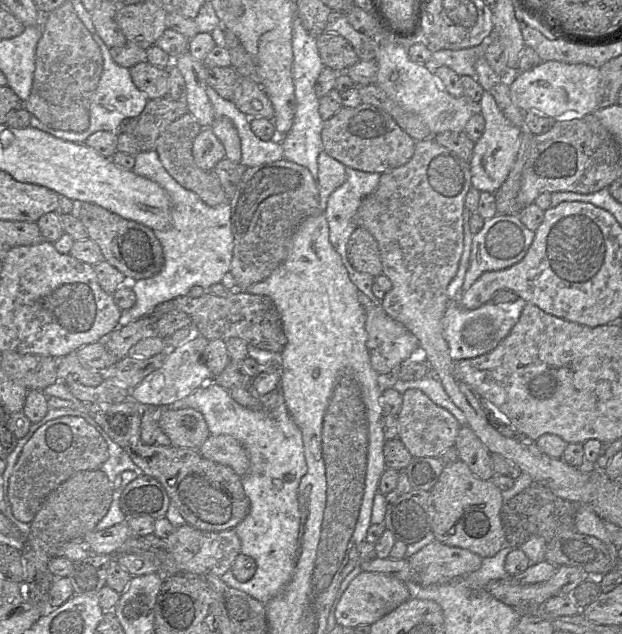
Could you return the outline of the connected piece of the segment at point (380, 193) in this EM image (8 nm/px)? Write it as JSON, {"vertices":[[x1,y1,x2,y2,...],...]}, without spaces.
{"vertices":[[430,137,416,141,411,159,398,168,384,172,375,190,362,200,352,222,356,227,368,230,377,241,382,274,392,284,382,299,382,308,388,316,404,325,418,339,419,347,424,351,424,358,430,365,432,374,441,382,452,402,463,411,467,426,490,453,503,456,522,473,529,474,532,482,548,487,556,496,580,505,589,505,593,500,595,487,586,481,582,468,571,466,562,459,549,457,540,451,535,442,519,442,501,435,488,421,480,397,454,375,454,361,449,355,449,348,443,337,442,319,450,301,446,295,447,286,457,273,463,252,462,214,465,197,471,187,469,163]]}

